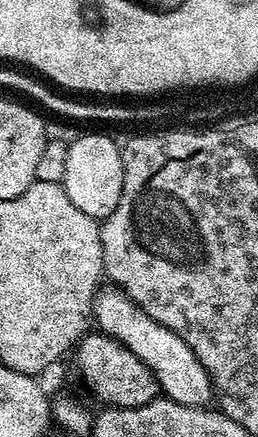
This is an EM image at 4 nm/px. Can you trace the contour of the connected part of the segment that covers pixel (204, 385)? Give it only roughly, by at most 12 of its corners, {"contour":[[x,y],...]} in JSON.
{"contour":[[121,288],[96,293],[94,324],[146,362],[169,400],[213,403],[212,379],[174,330]]}

